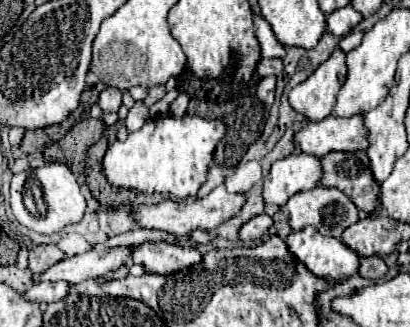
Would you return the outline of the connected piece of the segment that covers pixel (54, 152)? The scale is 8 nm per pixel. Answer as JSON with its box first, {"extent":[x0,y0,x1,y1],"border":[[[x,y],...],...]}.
{"extent":[43,119,105,185],"border":[[[83,119],[79,123],[75,123],[63,139],[59,139],[57,143],[49,145],[43,153],[45,161],[57,161],[57,163],[65,163],[73,175],[77,177],[77,181],[83,185],[85,183],[85,157],[87,157],[87,149],[99,141],[101,133],[105,129],[105,123],[99,119]]]}

